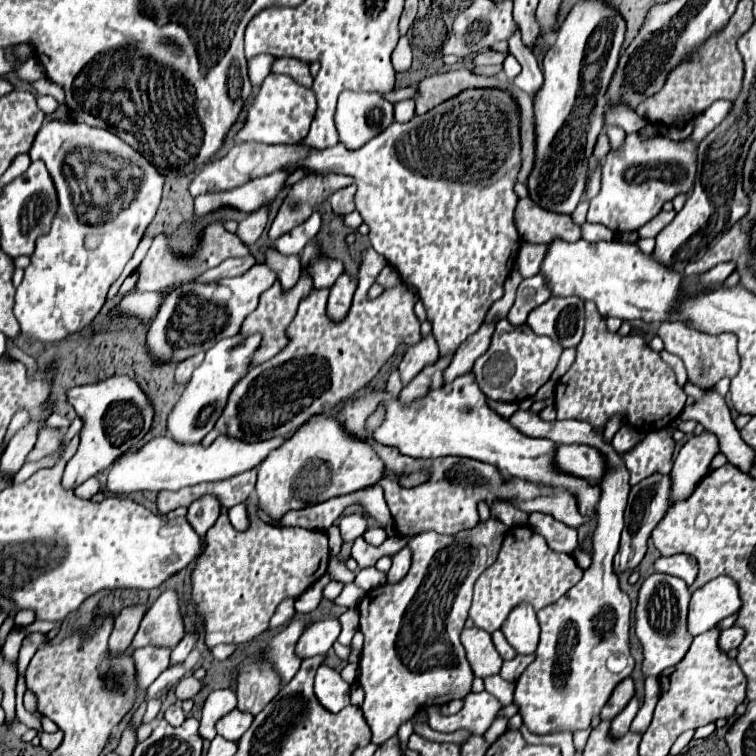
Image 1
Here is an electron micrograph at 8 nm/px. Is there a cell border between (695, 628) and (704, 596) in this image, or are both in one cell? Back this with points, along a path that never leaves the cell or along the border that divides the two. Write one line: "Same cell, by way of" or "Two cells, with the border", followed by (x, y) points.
Same cell, by way of (706, 613)

